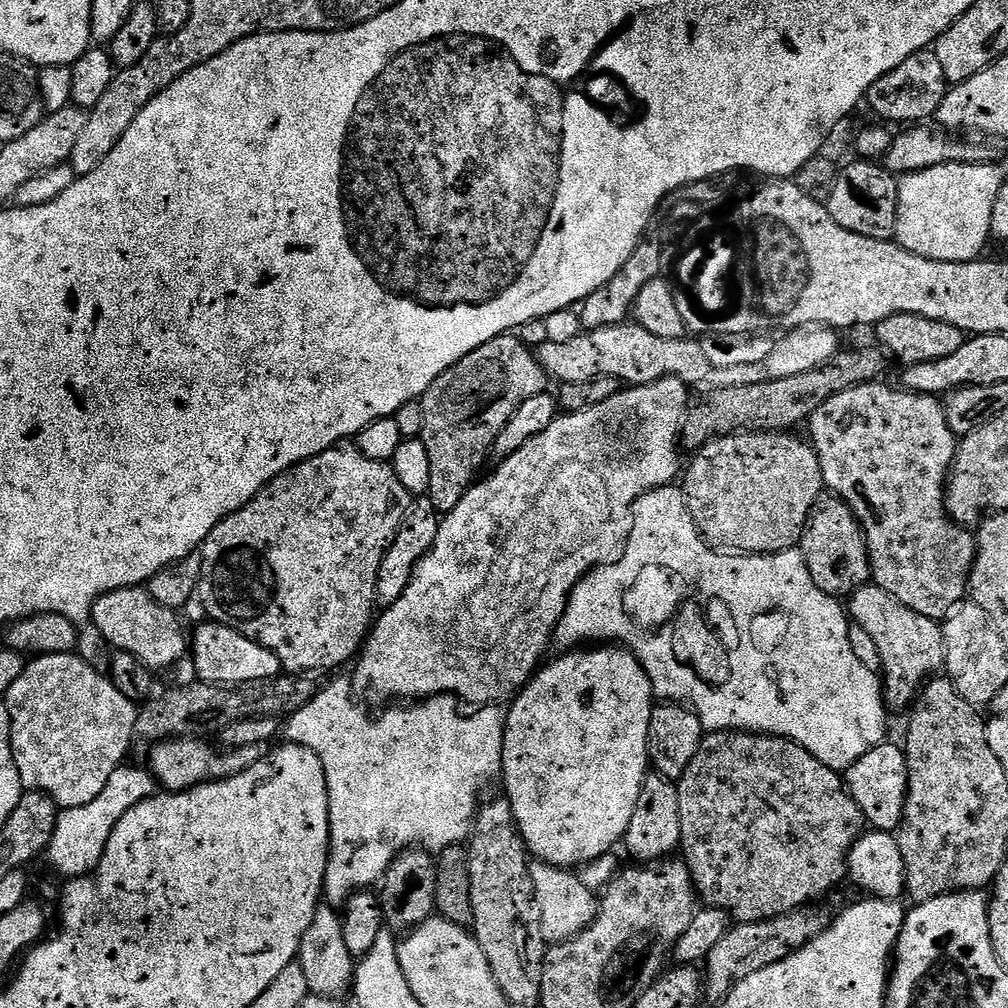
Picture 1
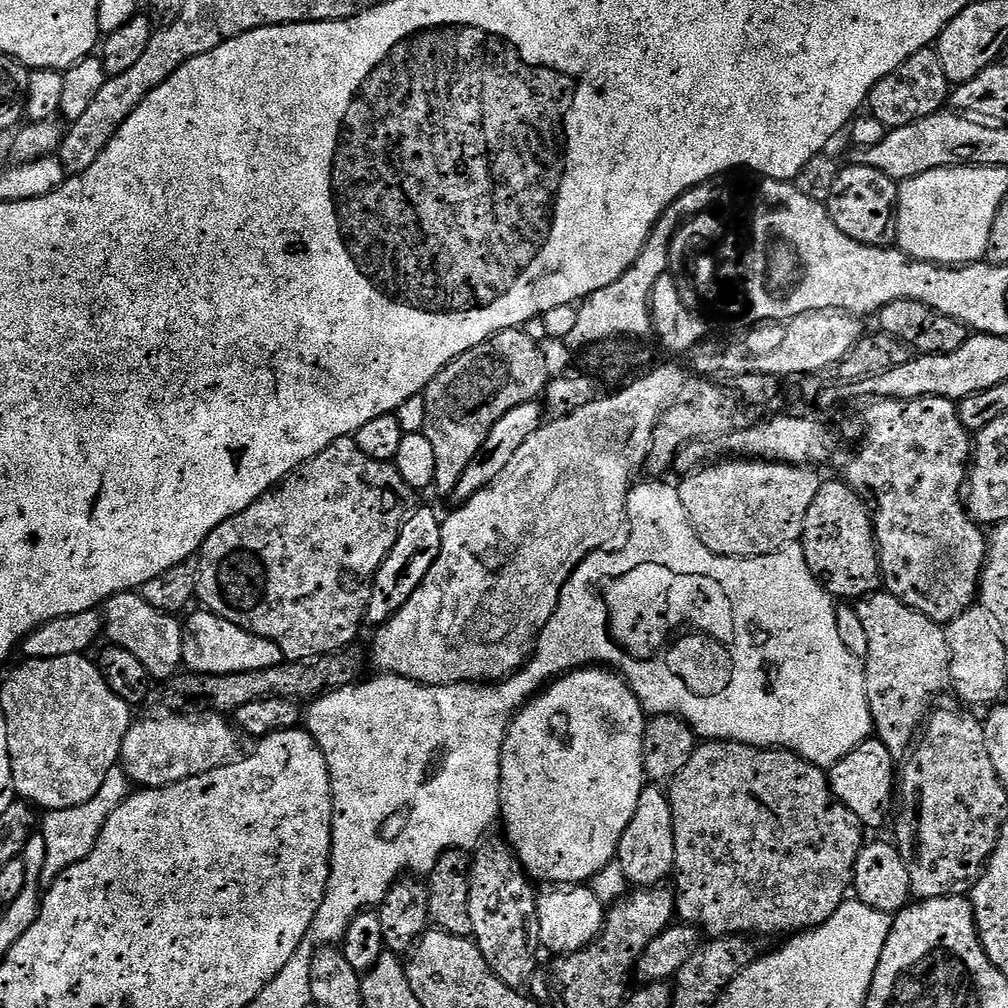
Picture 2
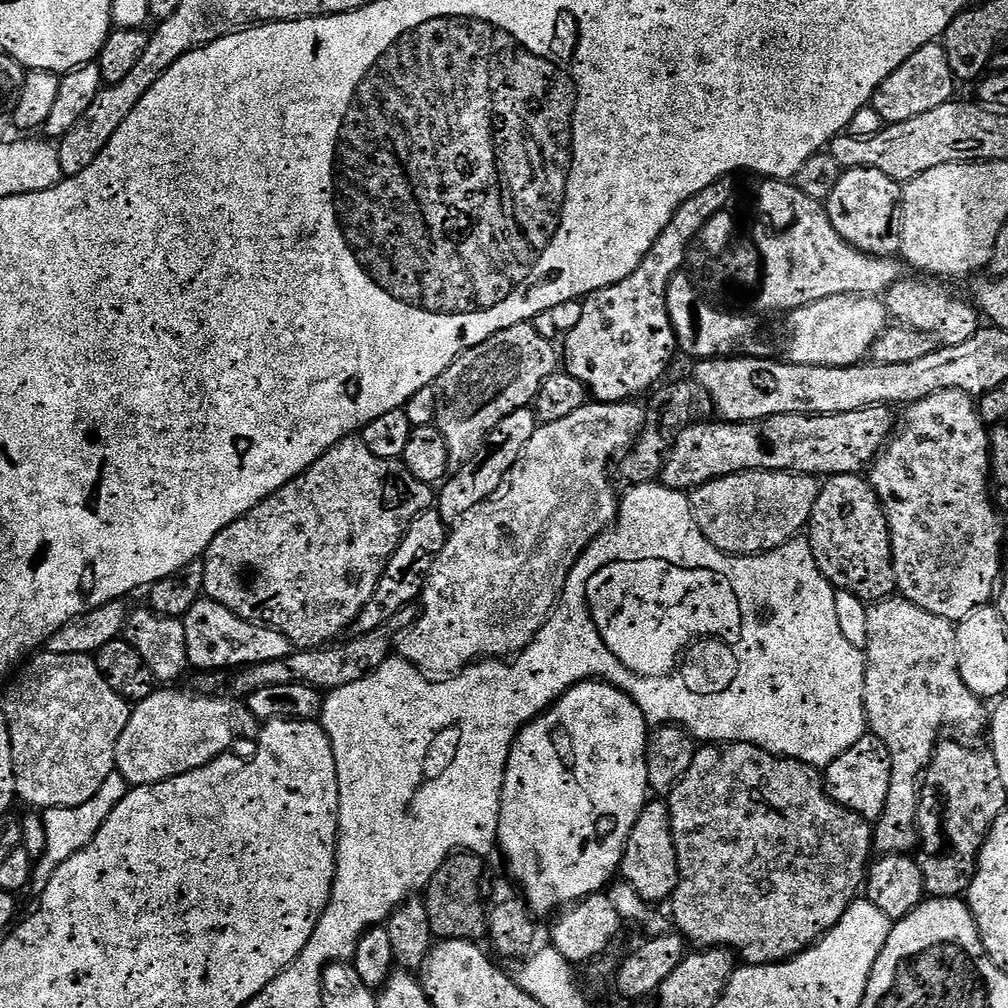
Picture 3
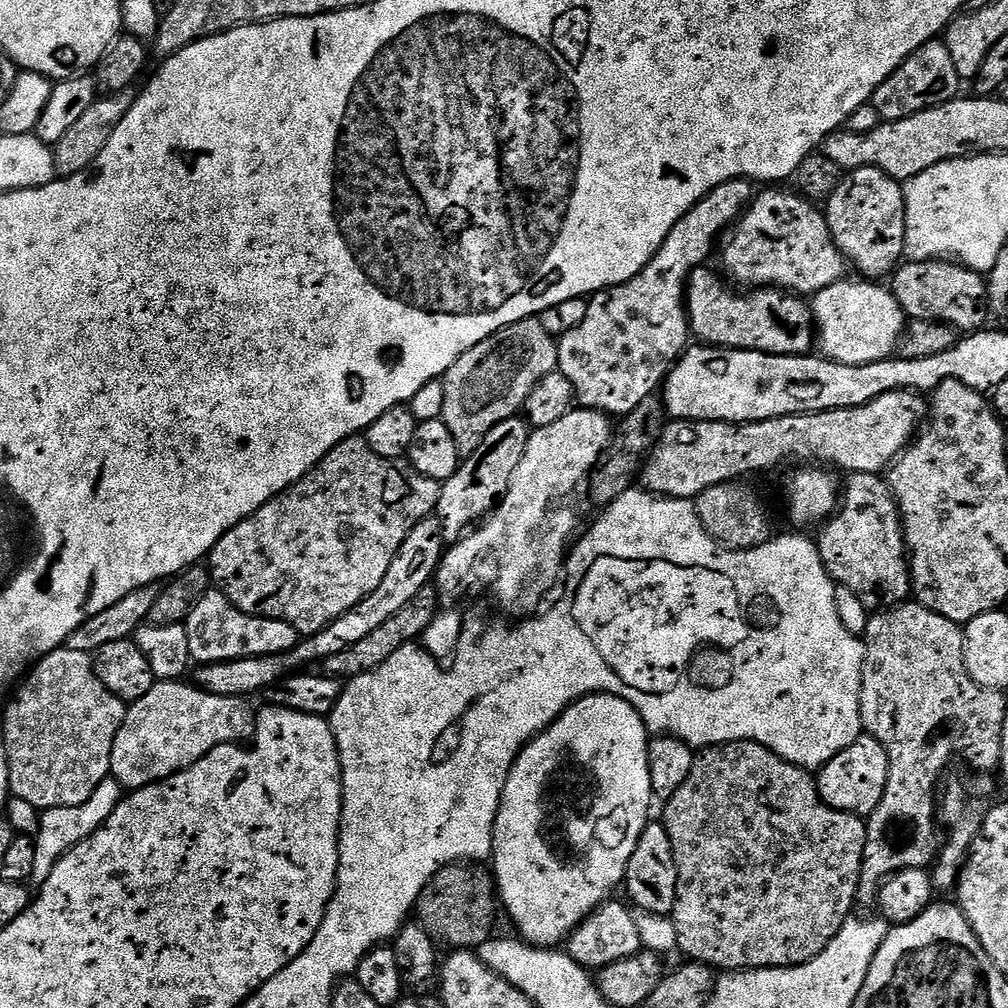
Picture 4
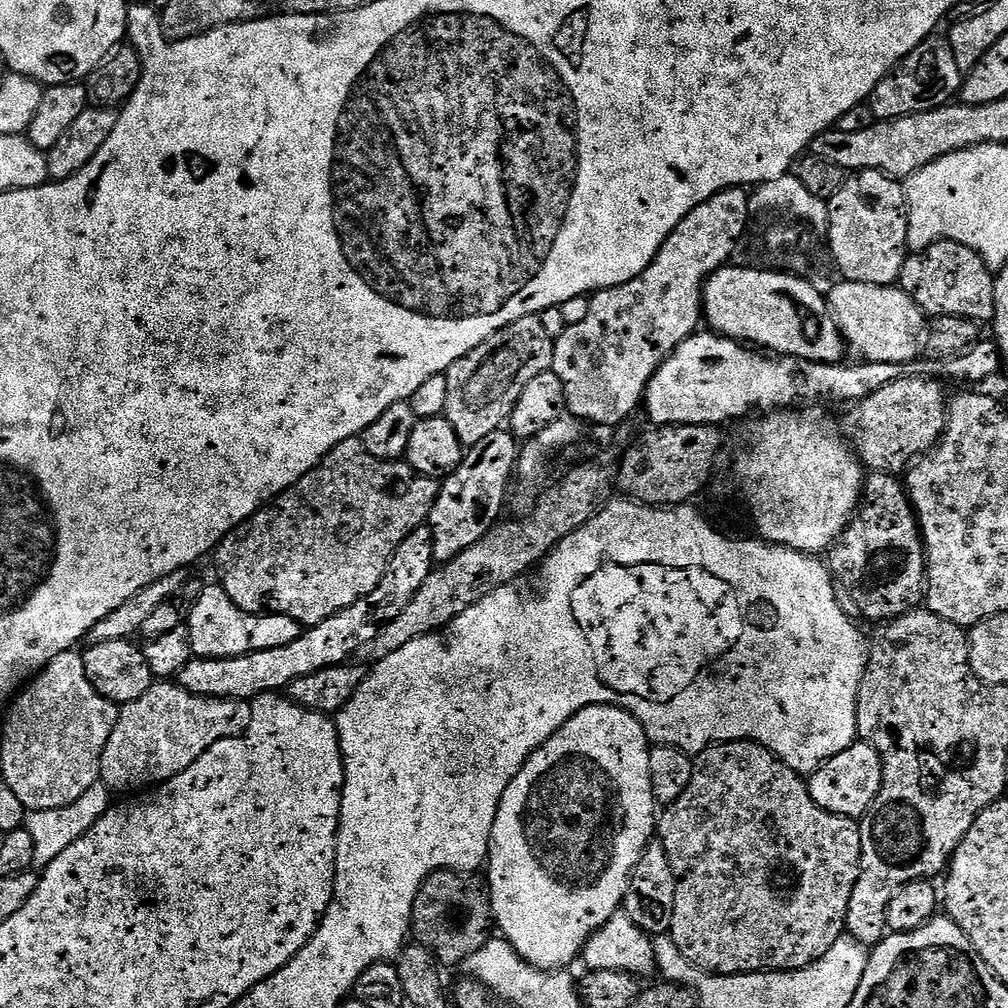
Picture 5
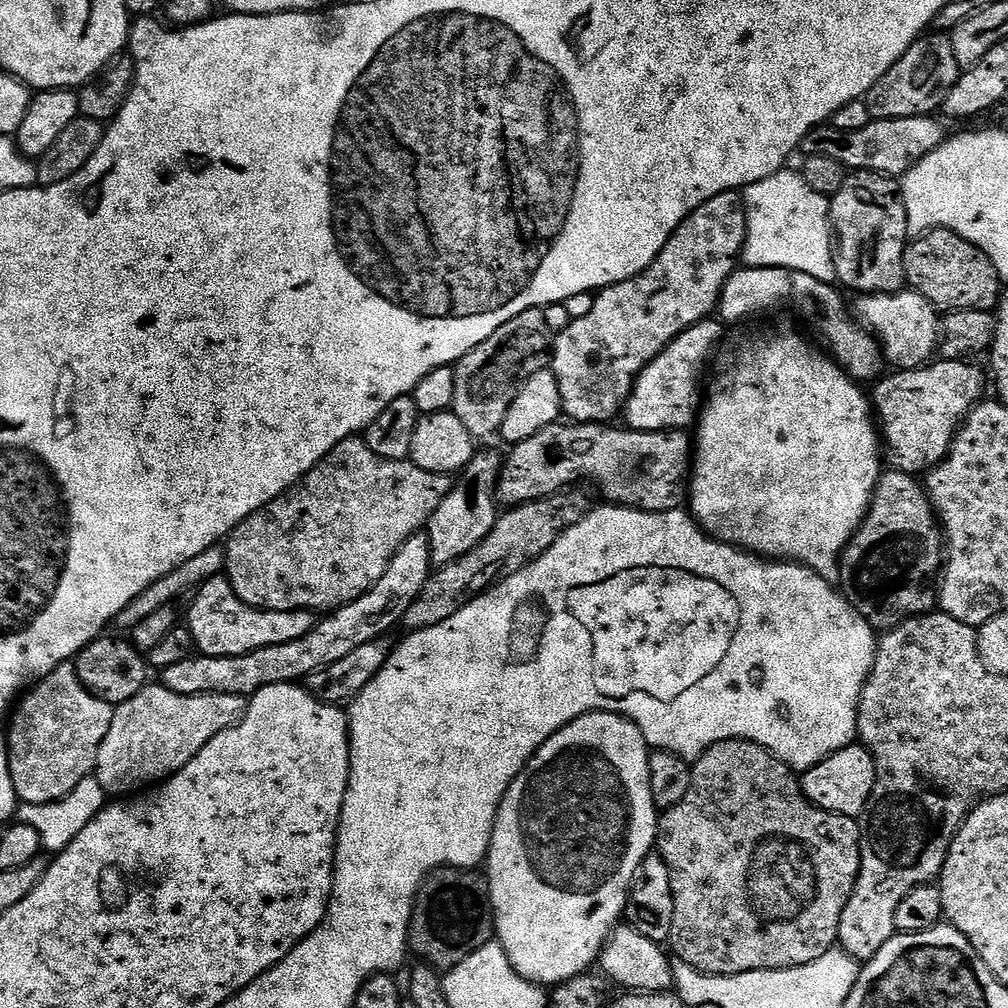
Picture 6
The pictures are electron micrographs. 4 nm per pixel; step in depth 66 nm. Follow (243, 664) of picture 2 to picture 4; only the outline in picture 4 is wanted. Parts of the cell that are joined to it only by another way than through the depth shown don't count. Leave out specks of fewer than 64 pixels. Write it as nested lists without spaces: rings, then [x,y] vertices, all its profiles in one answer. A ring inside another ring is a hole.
[[[209,590],[195,601],[184,624],[191,659],[199,665],[284,654],[300,641],[298,631],[290,623],[241,612],[217,590]]]

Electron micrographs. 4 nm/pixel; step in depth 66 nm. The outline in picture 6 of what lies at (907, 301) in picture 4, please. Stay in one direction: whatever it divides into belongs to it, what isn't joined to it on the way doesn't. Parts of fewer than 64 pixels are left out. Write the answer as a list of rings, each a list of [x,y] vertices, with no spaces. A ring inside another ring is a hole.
[[[933,228],[931,232],[917,235],[904,250],[904,279],[907,287],[924,297],[938,310],[961,312],[962,310],[995,309],[1002,295],[1002,281],[986,254],[979,252],[964,238],[946,230]]]

